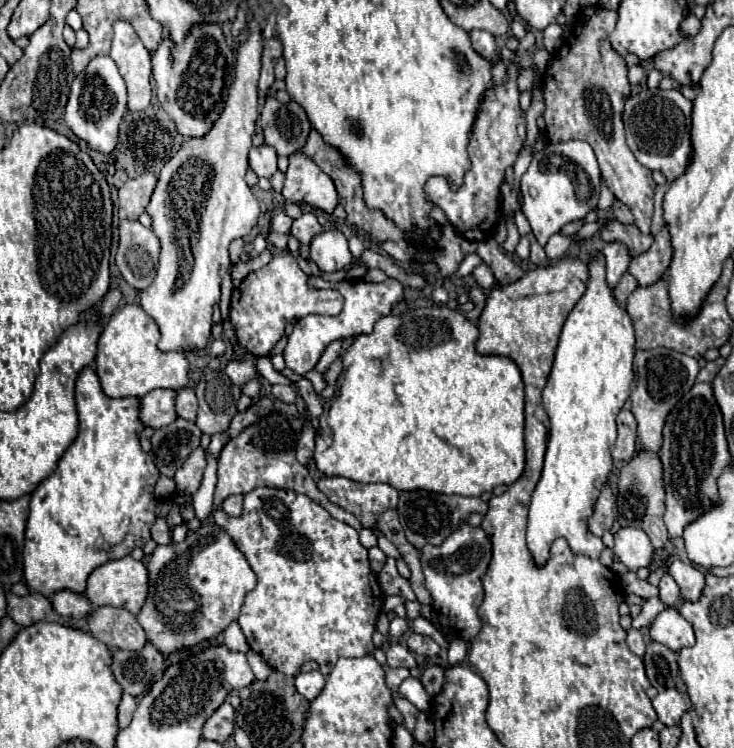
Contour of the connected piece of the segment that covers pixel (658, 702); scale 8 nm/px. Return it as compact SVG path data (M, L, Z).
M665 689L653 699L653 707L657 717L663 725L679 725L685 711L689 711L689 703L685 701L683 693L677 689Z

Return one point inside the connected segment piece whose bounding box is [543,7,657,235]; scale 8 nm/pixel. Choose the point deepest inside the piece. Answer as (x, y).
(586, 86)

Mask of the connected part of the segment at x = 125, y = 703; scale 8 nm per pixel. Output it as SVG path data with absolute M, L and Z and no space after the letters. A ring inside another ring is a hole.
M123 695L121 705L119 705L119 715L117 715L117 719L119 719L119 727L121 727L121 729L125 729L125 727L131 723L135 707L137 707L137 699L133 699L131 695Z

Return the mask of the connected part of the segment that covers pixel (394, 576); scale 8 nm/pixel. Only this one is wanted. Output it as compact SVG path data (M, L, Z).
M391 557L387 558L383 569L379 572L379 583L387 595L401 595L409 601L415 599L415 593L409 581L399 574L396 560Z

